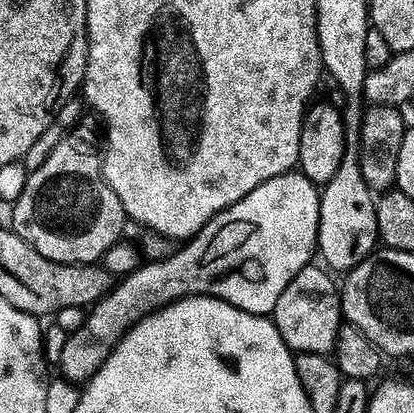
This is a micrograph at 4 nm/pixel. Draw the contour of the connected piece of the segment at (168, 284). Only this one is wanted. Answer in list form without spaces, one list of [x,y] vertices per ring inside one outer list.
[[[299,170],[284,172],[275,178],[267,178],[251,194],[239,198],[231,206],[217,212],[194,236],[189,237],[178,250],[170,251],[161,260],[142,263],[129,275],[120,277],[109,291],[84,313],[77,327],[68,333],[61,344],[61,353],[57,364],[61,367],[60,375],[70,384],[84,385],[91,379],[95,370],[111,354],[114,346],[125,336],[131,325],[137,324],[147,314],[163,306],[182,300],[185,296],[213,296],[227,302],[239,310],[247,310],[256,316],[269,316],[279,302],[279,294],[287,290],[287,282],[299,274],[299,270],[310,267],[312,256],[317,246],[319,230],[319,202],[321,194],[318,185],[313,184]]]

